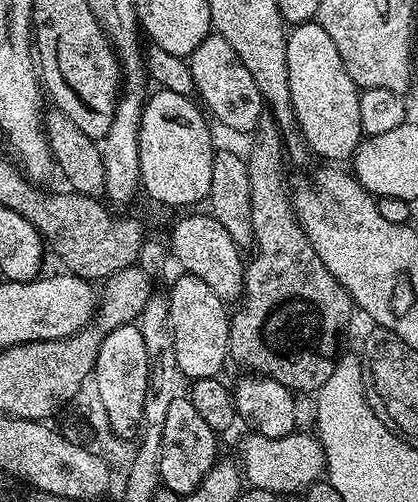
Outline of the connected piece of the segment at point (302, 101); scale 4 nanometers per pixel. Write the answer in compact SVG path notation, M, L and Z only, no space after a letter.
M315 20L295 26L287 34L287 39L286 67L290 79L290 99L296 116L296 127L300 131L301 138L311 152L313 149L318 156L328 160L325 162L347 162L355 154L356 148L360 146L362 140L360 120L358 119L358 99L361 90L354 83L354 79L350 79L346 67L342 63L342 55L338 55L338 47L334 47L330 35L326 35L326 31L322 31L322 27Z

